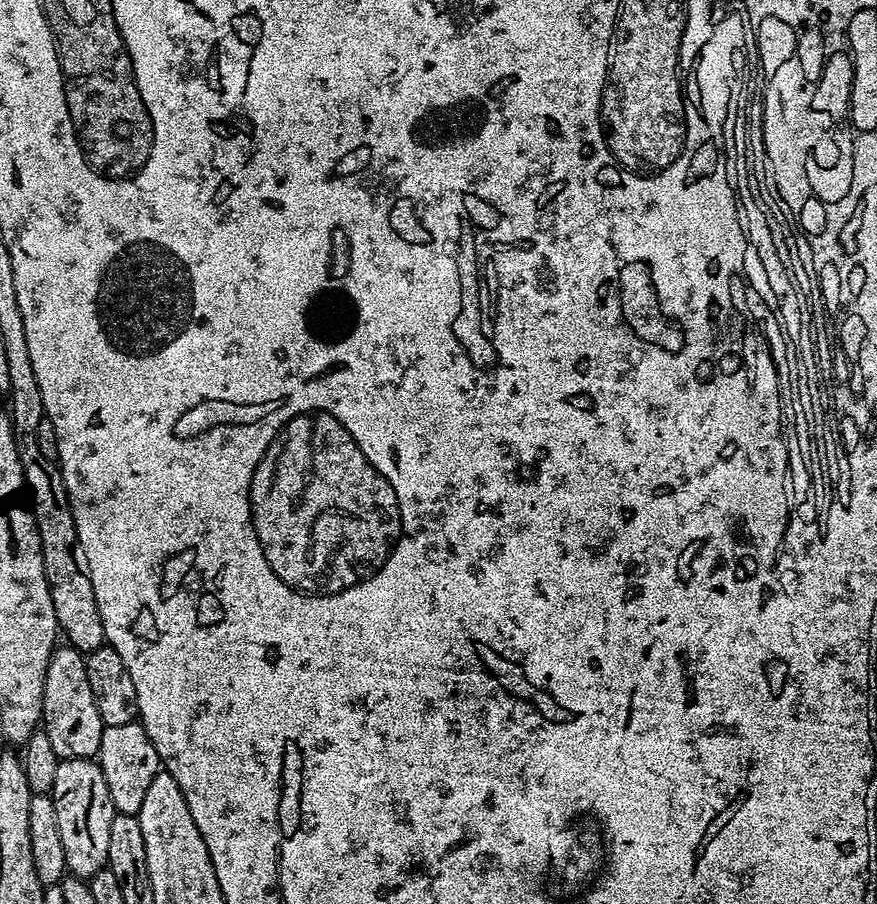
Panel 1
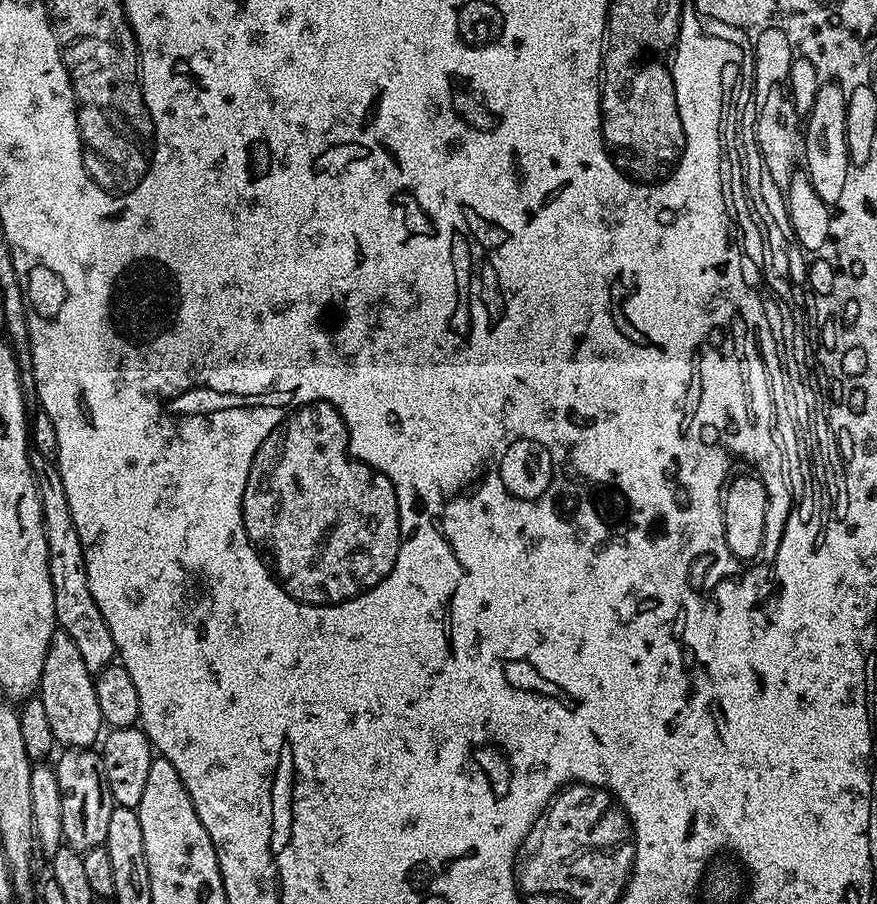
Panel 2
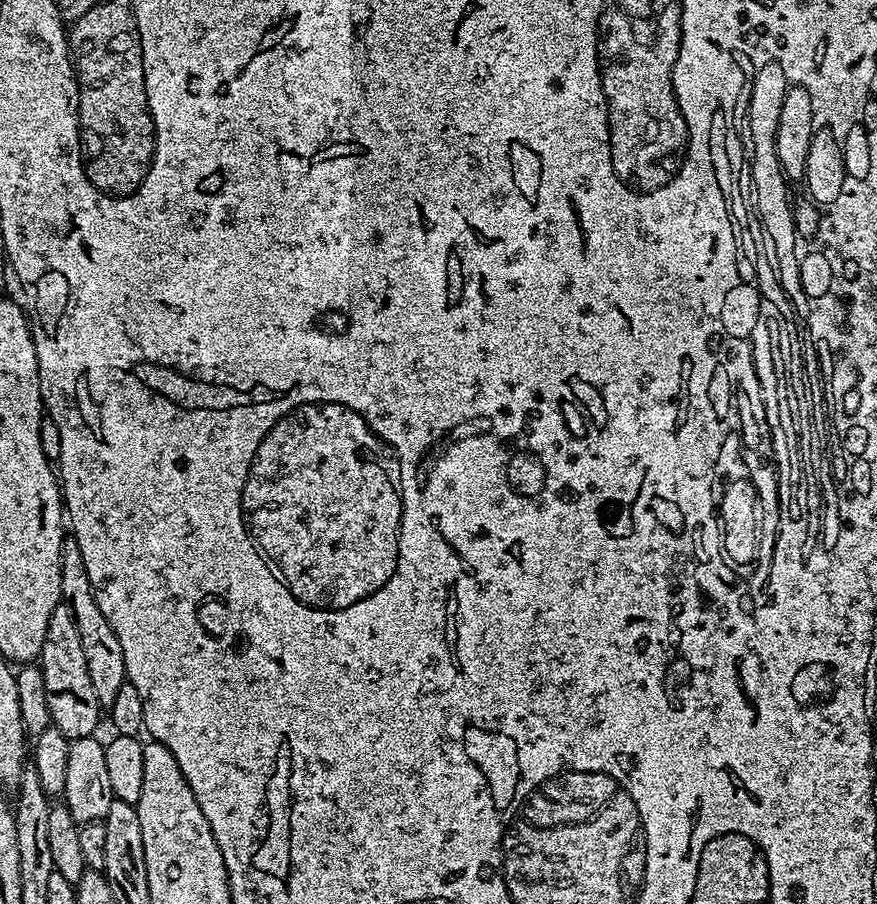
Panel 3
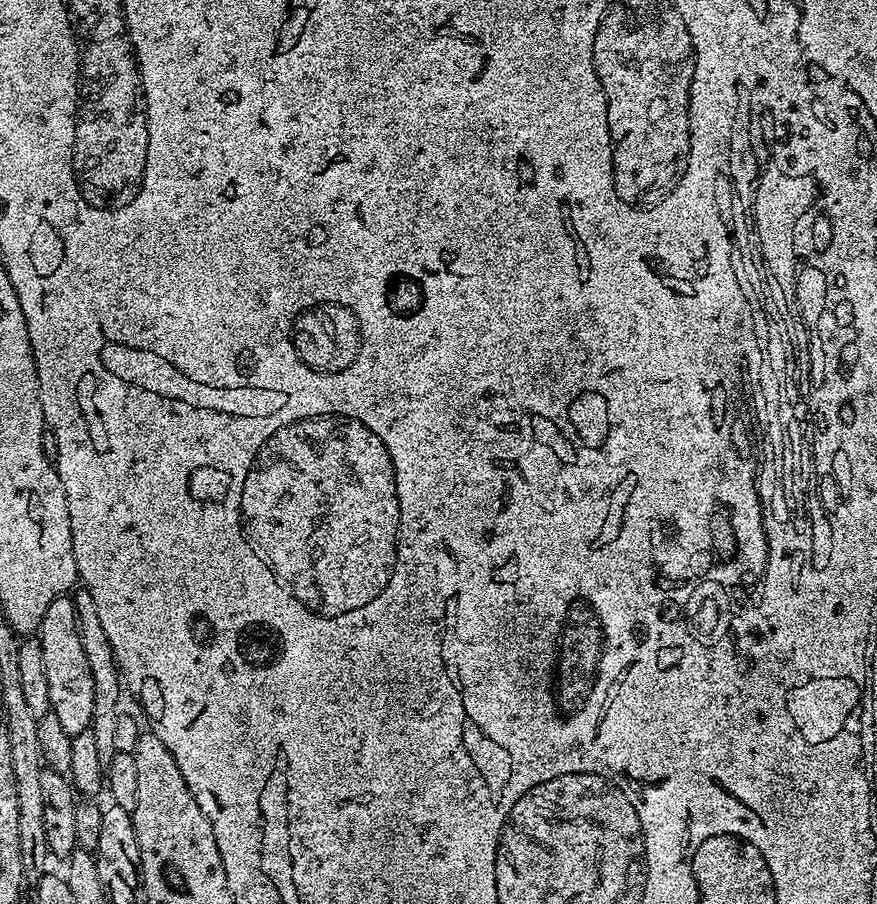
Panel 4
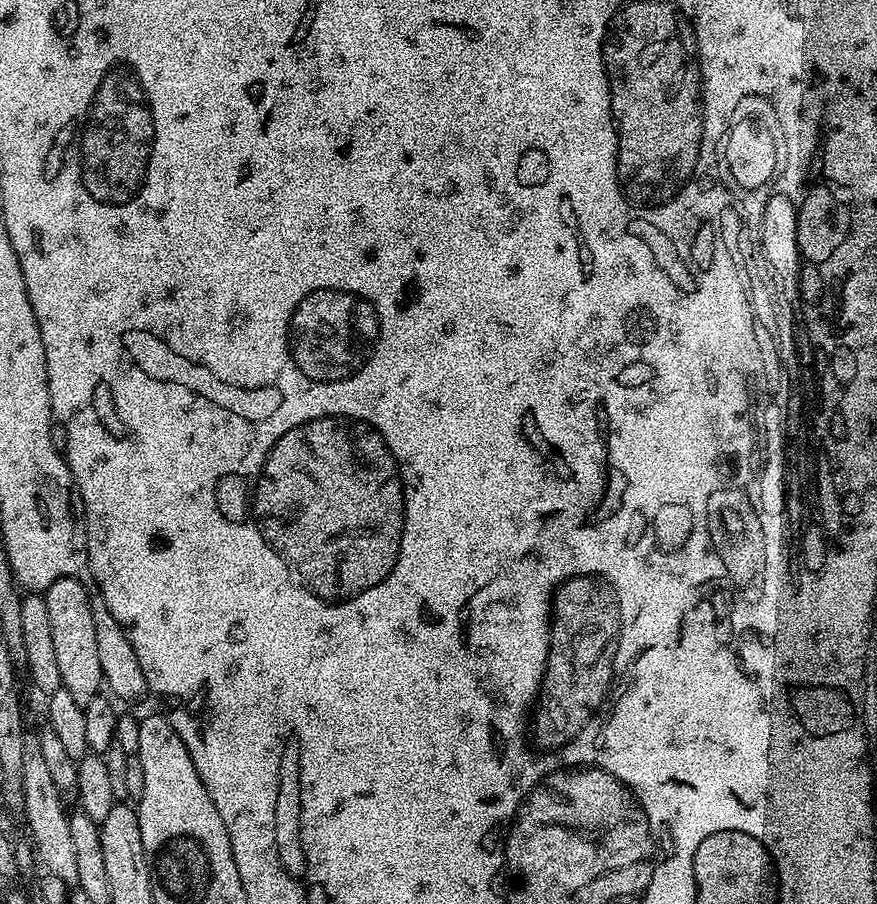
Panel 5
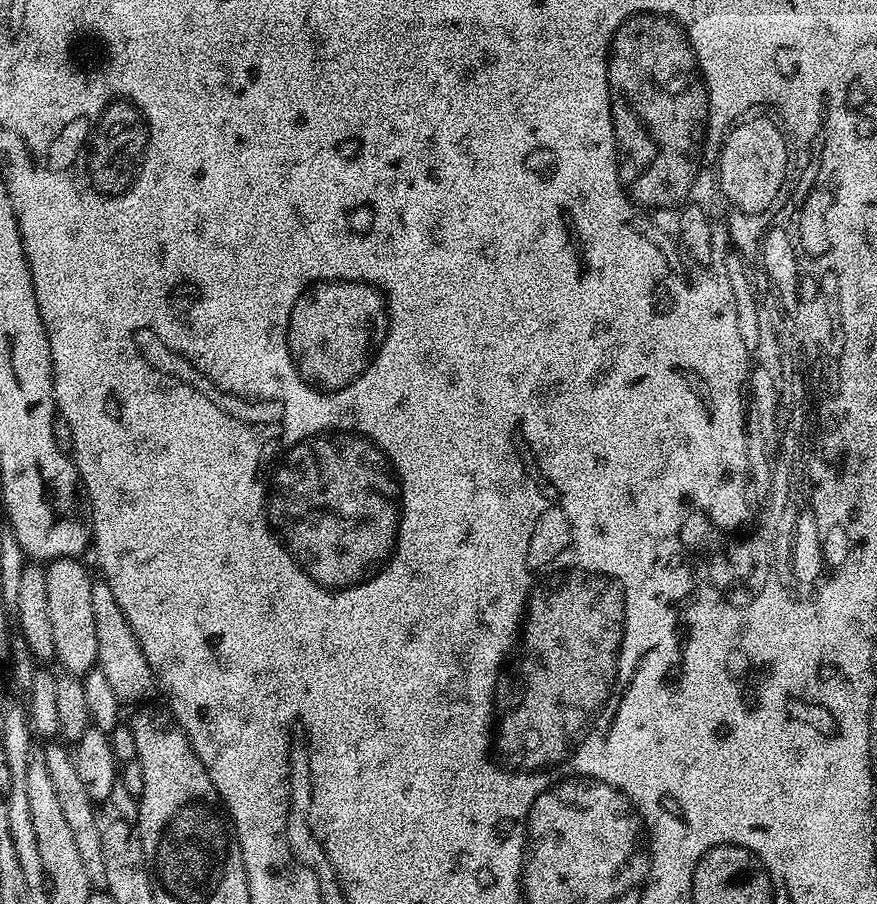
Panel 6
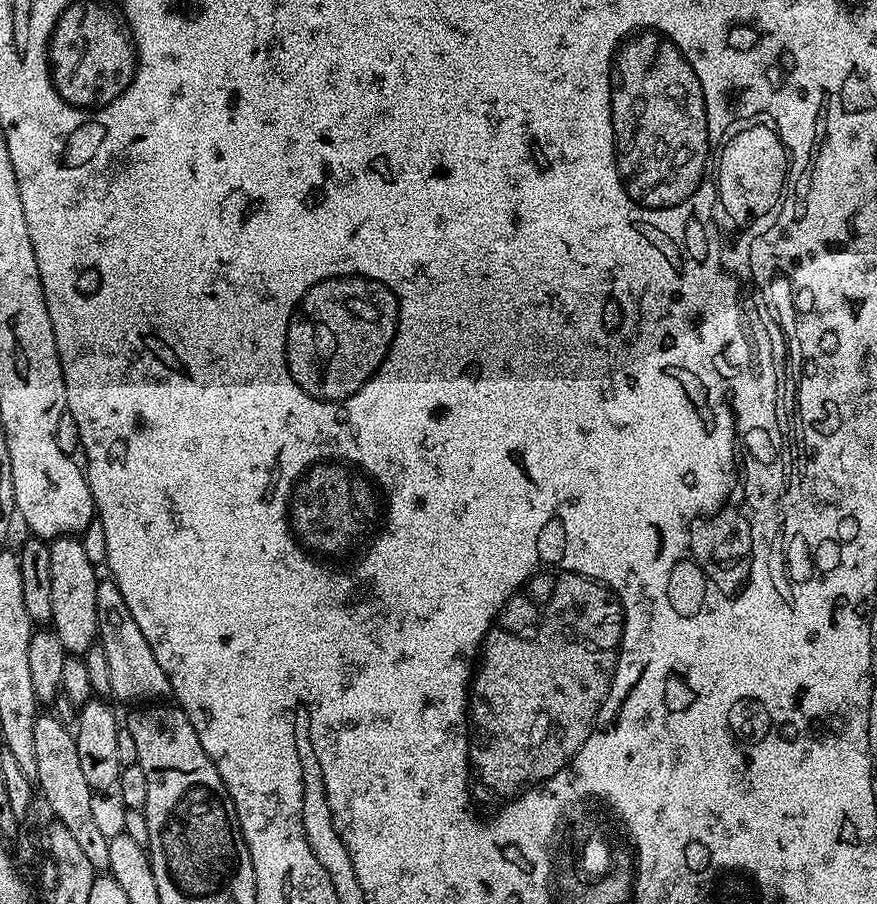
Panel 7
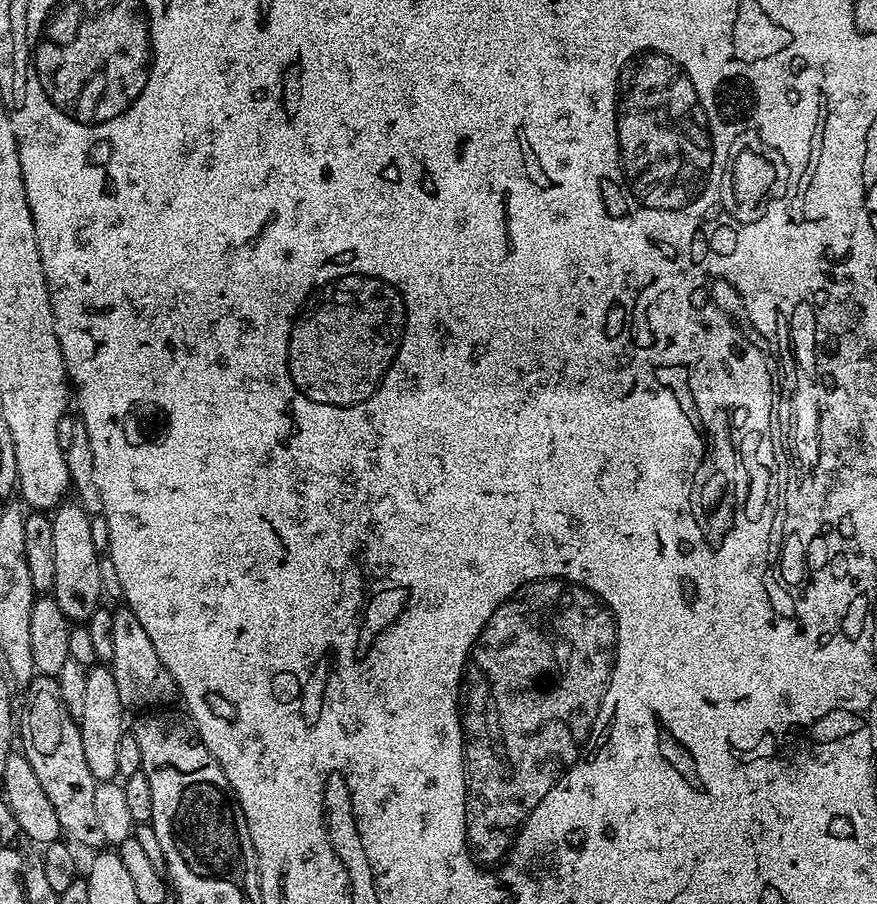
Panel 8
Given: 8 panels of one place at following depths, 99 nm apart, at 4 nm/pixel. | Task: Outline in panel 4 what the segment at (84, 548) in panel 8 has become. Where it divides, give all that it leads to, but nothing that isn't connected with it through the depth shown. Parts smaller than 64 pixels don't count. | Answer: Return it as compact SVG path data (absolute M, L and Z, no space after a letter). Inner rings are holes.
M65 594L63 596L56 596L54 602L50 602L50 606L46 606L46 614L42 618L40 627L38 629L38 639L42 646L42 654L46 658L46 678L50 682L50 702L52 703L52 711L60 722L62 722L62 728L66 730L72 737L76 736L79 732L87 732L92 727L92 715L94 714L94 674L90 672L90 662L86 658L86 650L82 644L82 638L80 637L80 618L76 613L76 601L71 595Z

